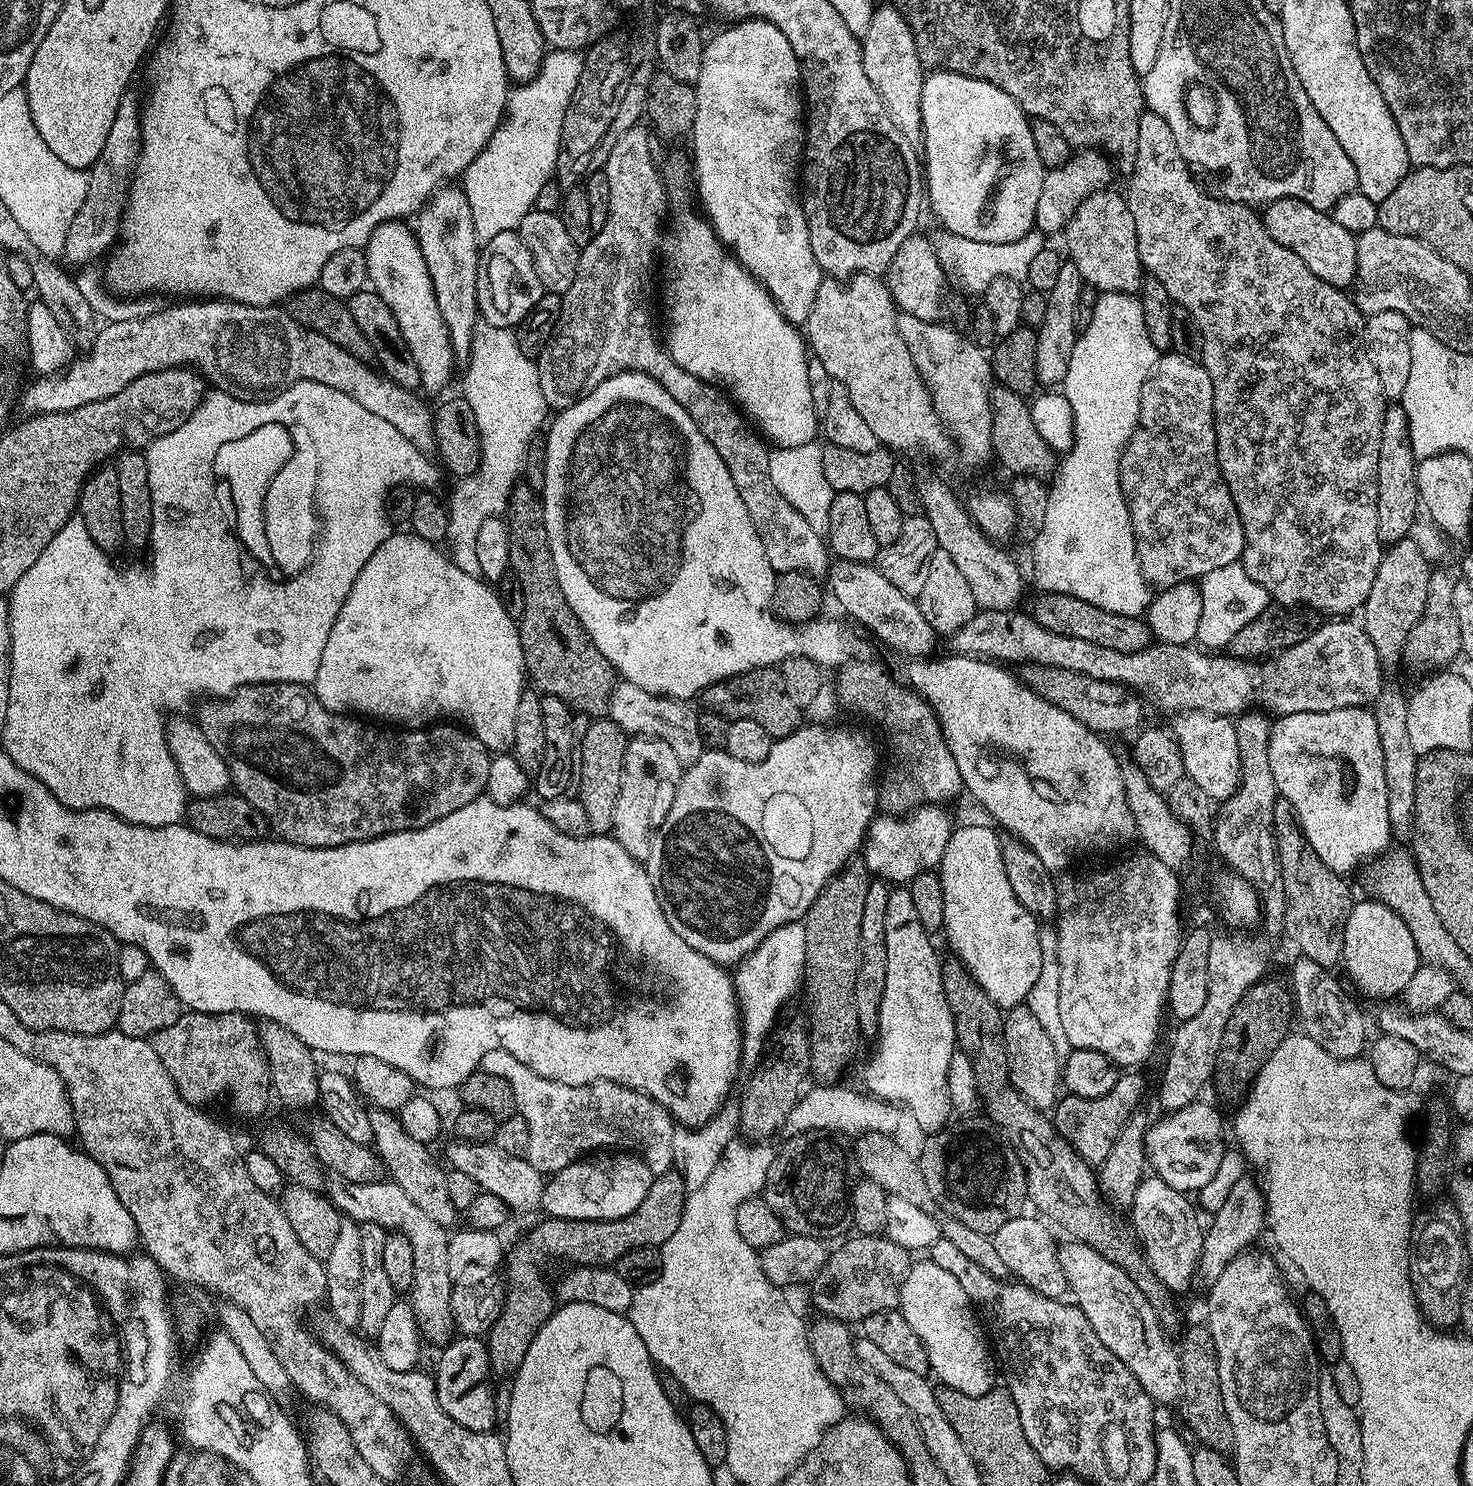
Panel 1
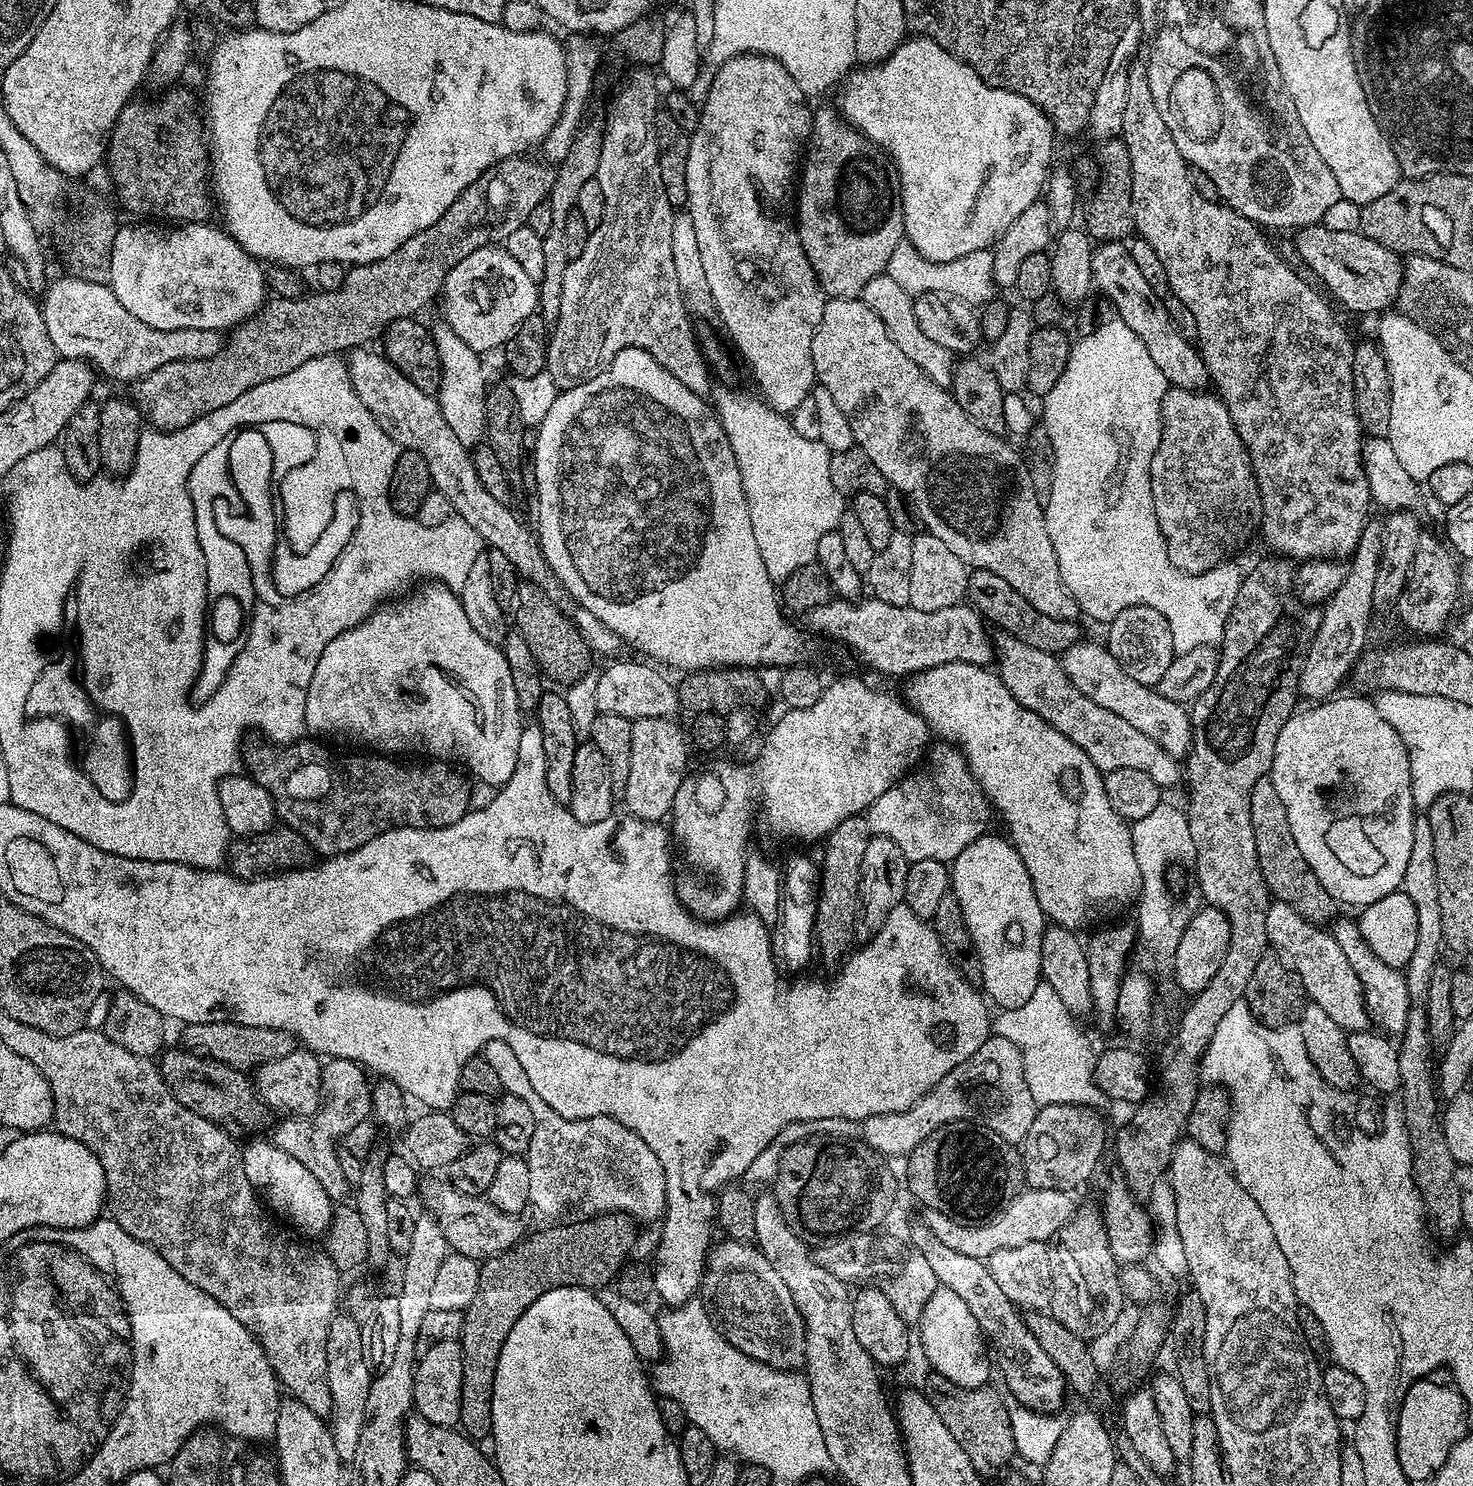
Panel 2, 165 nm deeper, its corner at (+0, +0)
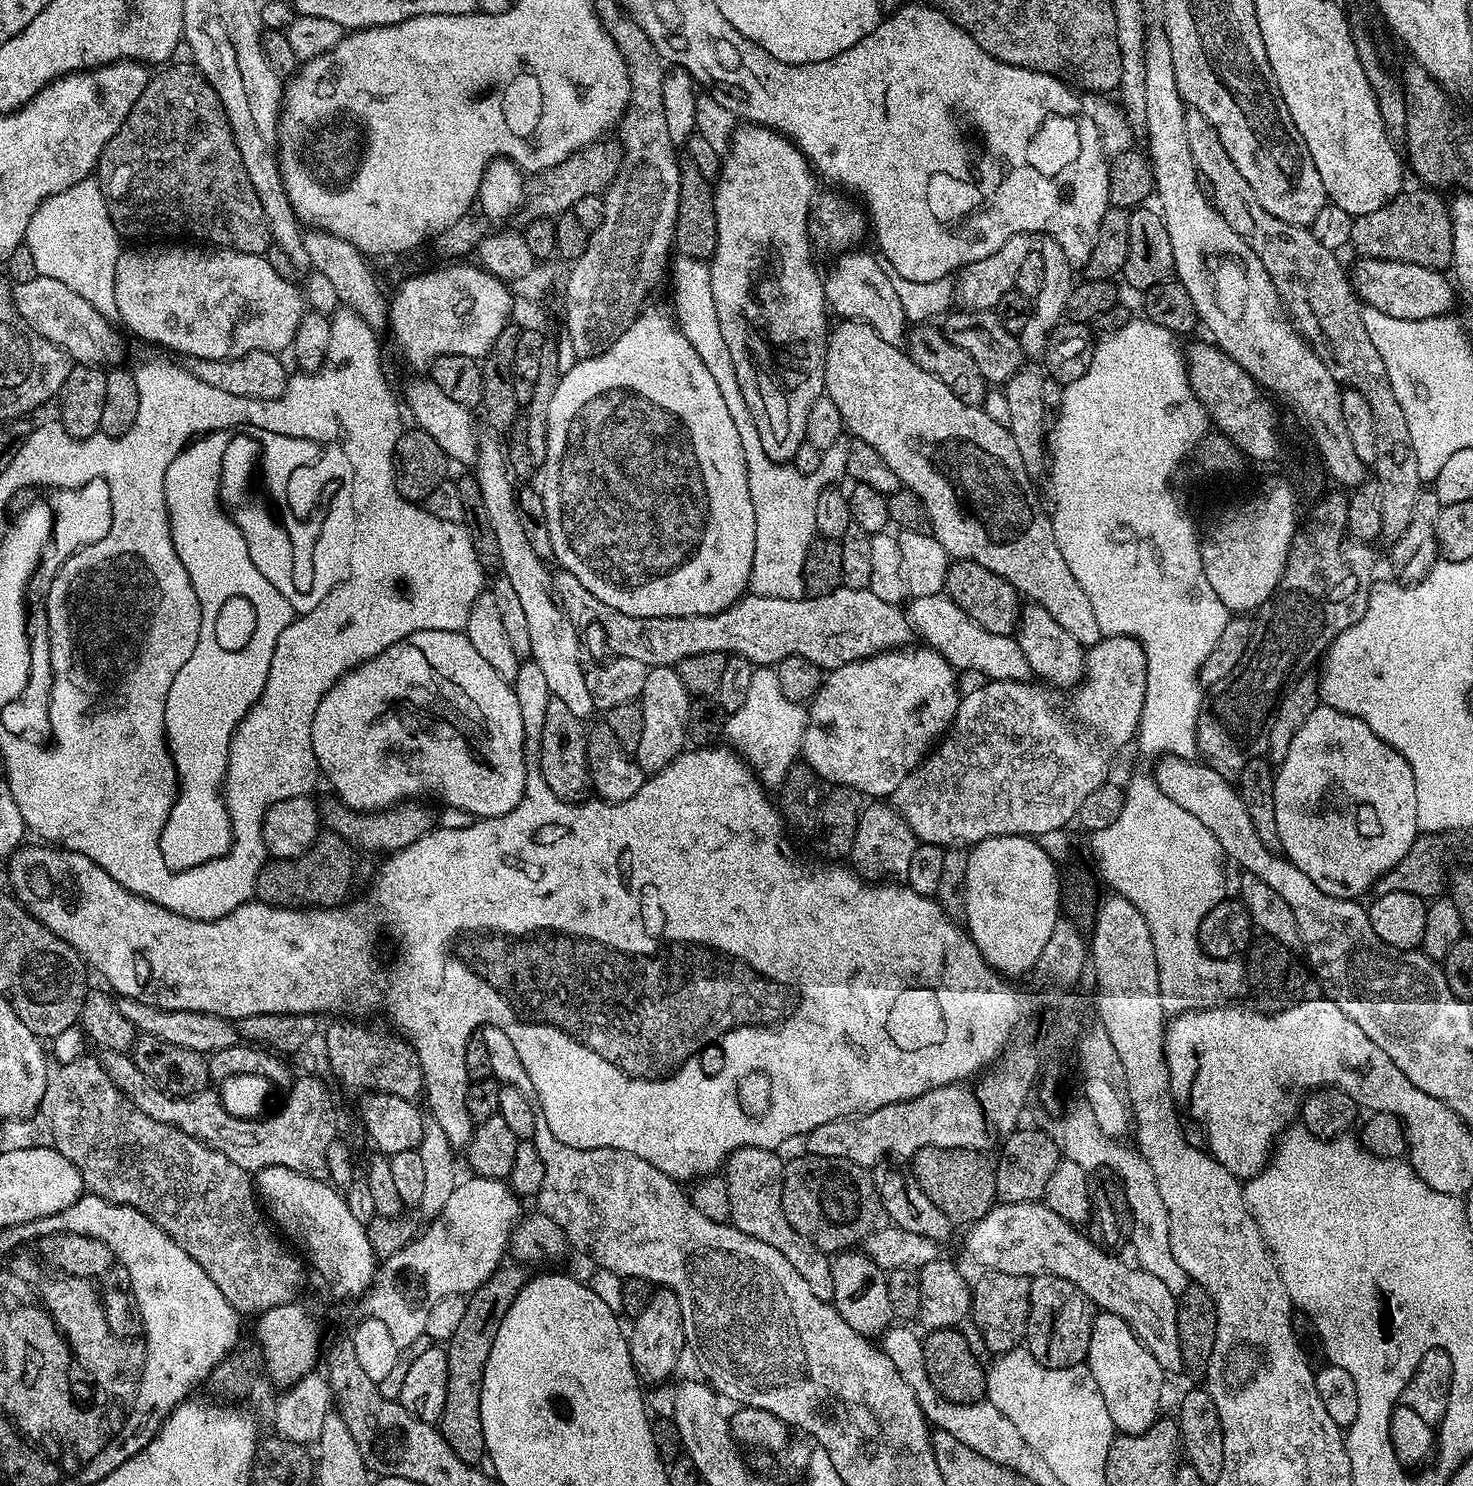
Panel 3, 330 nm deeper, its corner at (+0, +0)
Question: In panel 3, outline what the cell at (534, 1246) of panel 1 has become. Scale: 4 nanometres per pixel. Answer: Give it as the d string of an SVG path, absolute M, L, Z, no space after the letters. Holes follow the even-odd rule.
M501 1266L498 1271L478 1290L467 1297L465 1314L453 1336L446 1341L448 1354L448 1377L446 1378L446 1406L442 1406L442 1418L438 1422L440 1432L450 1444L450 1450L462 1458L464 1464L479 1465L485 1459L484 1435L482 1434L482 1378L486 1370L486 1362L490 1358L490 1346L494 1346L494 1334L498 1334L498 1326L502 1318L506 1318L506 1310L518 1298L518 1290L522 1290L526 1279L525 1269L520 1266L508 1268Z

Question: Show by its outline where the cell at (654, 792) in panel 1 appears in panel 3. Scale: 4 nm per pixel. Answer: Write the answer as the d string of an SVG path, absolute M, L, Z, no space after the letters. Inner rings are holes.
M675 667L649 668L646 674L646 686L638 701L642 710L642 738L638 741L638 750L634 759L645 773L661 772L671 760L675 760L685 751L688 735L686 734L686 714L690 697Z

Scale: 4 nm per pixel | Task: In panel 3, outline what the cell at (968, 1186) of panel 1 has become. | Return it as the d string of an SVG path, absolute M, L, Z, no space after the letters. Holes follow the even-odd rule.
M922 1147L912 1157L910 1167L923 1193L955 1225L970 1226L995 1207L998 1198L995 1167L977 1149Z

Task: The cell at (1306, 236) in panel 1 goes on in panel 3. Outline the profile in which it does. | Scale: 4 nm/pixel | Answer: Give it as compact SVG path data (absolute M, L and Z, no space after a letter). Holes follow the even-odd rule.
M1360 258L1357 261L1357 264L1350 268L1350 279L1357 297L1367 307L1382 310L1382 314L1390 314L1390 318L1406 318L1407 320L1447 316L1453 311L1451 308L1454 284L1449 277L1449 281L1444 277L1443 271L1414 266L1397 260Z

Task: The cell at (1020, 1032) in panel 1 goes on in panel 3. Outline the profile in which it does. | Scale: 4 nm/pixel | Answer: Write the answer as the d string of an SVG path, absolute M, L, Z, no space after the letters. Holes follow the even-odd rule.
M968 1086L935 1088L913 1100L903 1100L864 1116L826 1122L806 1137L807 1151L814 1156L829 1156L854 1162L872 1170L887 1156L911 1161L922 1147L970 1148L984 1150L988 1144L989 1121L980 1107L973 1089Z

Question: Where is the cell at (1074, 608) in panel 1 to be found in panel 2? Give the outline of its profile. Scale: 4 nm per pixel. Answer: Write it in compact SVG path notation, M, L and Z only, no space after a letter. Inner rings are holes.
M973 569L969 573L968 591L966 593L969 603L992 625L1000 626L1005 635L1018 638L1026 646L1034 650L1043 650L1046 653L1058 656L1070 646L1081 641L1080 624L1073 620L1051 618L1034 609L1032 603L1026 601L1018 590L1011 586L1004 578L994 574L993 571Z

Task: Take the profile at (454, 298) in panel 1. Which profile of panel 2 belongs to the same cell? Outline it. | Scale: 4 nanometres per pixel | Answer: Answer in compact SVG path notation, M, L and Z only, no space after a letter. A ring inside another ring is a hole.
M443 322L437 324L437 328L431 329L431 334L434 346L438 350L438 362L442 366L442 382L438 393L442 418L446 418L446 423L450 430L454 430L458 442L472 450L485 439L487 394L490 384L484 381L481 353L475 352L458 334L454 334L454 330L448 324Z

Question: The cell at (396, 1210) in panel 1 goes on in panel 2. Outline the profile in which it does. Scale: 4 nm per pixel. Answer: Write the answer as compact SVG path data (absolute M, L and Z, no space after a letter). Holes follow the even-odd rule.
M341 1056L325 1059L320 1069L320 1095L320 1109L313 1116L284 1118L273 1130L270 1140L282 1150L286 1150L290 1158L302 1162L302 1166L306 1166L306 1170L310 1170L310 1174L314 1174L314 1178L322 1182L322 1190L326 1190L328 1197L334 1202L340 1202L347 1197L344 1196L347 1192L349 1195L350 1185L338 1166L337 1145L327 1144L324 1136L342 1138L354 1126L358 1126L358 1122L369 1119L372 1111L372 1084L369 1073L353 1060Z

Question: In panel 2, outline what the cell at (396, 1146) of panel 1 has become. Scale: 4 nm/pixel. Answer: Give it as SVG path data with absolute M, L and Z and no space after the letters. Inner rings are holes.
M447 1182L430 1185L428 1192L432 1197L428 1200L427 1211L438 1222L448 1247L453 1253L483 1262L490 1259L491 1256L497 1256L510 1250L526 1235L526 1229L520 1225L522 1222L520 1216L511 1216L498 1210L484 1196L461 1194Z

